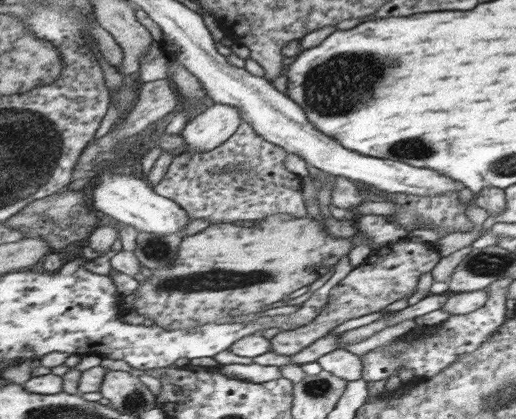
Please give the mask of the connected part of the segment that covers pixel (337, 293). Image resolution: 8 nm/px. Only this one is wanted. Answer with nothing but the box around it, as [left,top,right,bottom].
[270,238,441,355]

